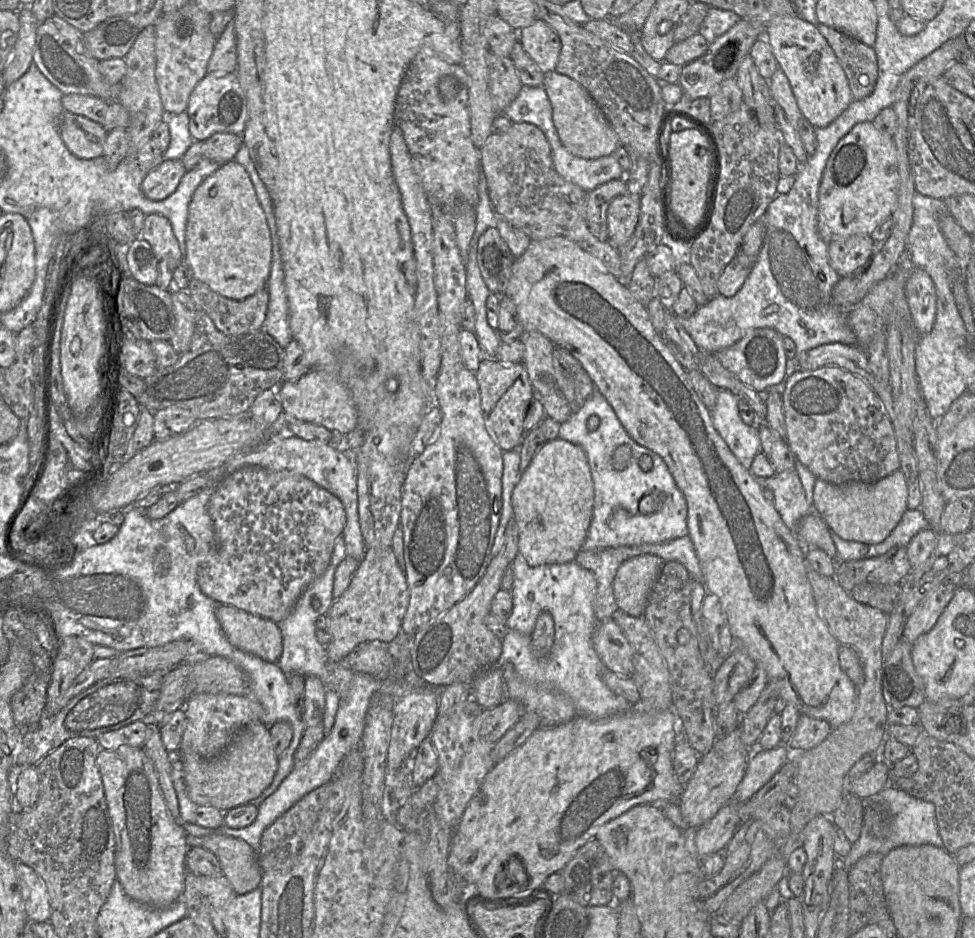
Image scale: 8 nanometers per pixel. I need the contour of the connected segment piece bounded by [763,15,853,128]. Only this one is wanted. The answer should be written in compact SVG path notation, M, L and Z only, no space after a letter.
M798 15L782 16L772 20L765 31L764 38L771 45L774 57L790 83L802 116L815 128L824 128L837 119L853 101L846 74L833 49L818 28Z

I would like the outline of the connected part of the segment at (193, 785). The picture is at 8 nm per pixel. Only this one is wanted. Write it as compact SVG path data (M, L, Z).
M252 721L236 733L226 750L214 759L200 759L181 754L183 774L190 800L197 806L212 806L222 812L245 805L271 784L278 767L269 728L261 721Z

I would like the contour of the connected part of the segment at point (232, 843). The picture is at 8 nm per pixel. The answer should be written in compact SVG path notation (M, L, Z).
M186 833L186 841L189 847L199 846L215 854L222 875L229 881L235 894L243 895L261 886L262 873L256 852L247 842L221 833L203 837Z

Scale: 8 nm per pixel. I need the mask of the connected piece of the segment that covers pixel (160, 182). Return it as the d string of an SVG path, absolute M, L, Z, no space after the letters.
M180 159L163 161L147 173L141 183L141 191L149 200L162 201L176 190L186 172Z

